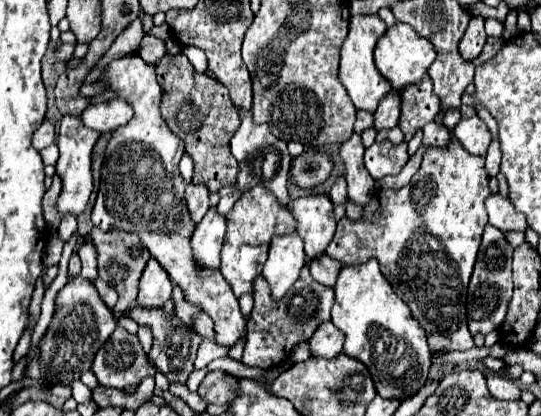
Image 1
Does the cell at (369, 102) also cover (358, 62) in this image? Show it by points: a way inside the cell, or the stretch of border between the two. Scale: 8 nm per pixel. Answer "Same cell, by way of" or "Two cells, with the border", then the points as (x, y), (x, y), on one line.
Same cell, by way of (358, 85)

